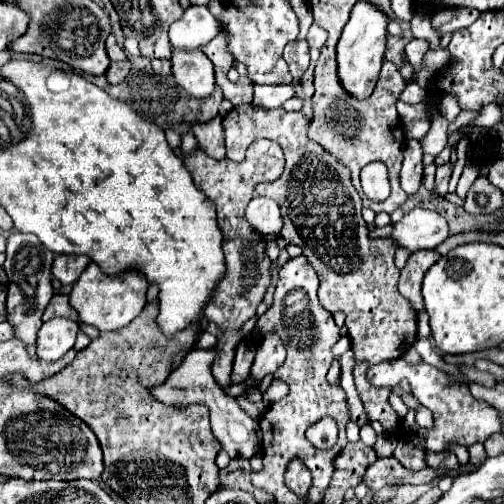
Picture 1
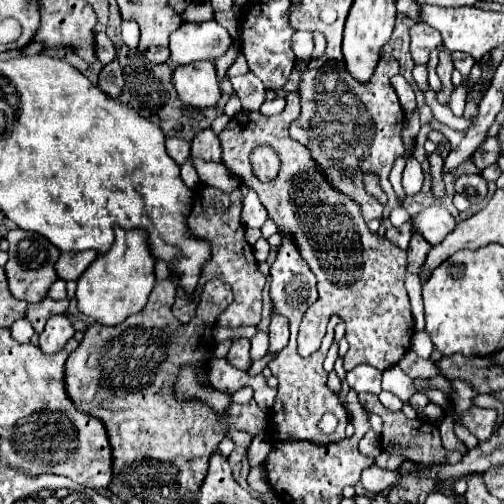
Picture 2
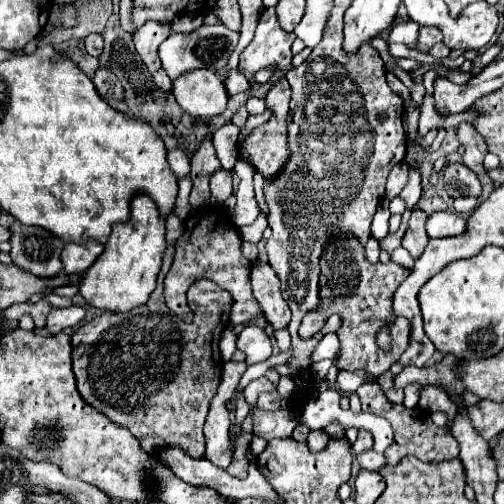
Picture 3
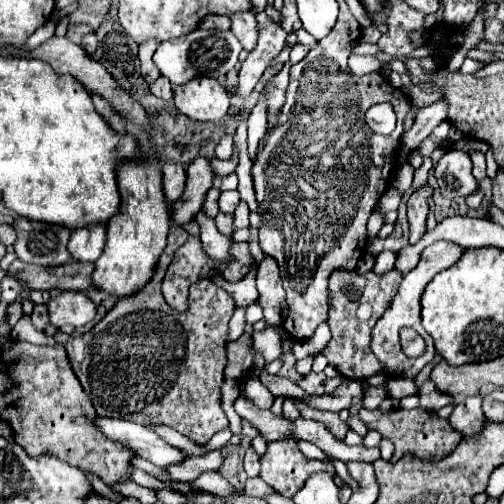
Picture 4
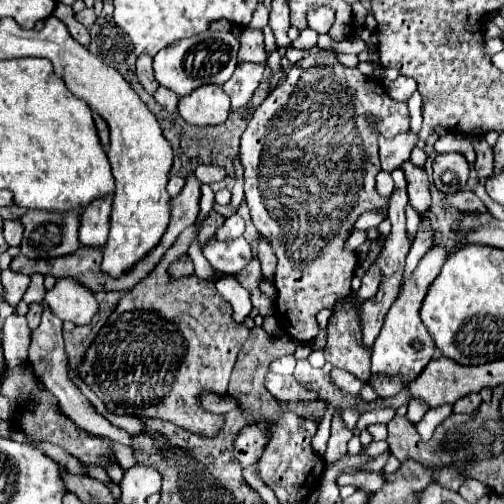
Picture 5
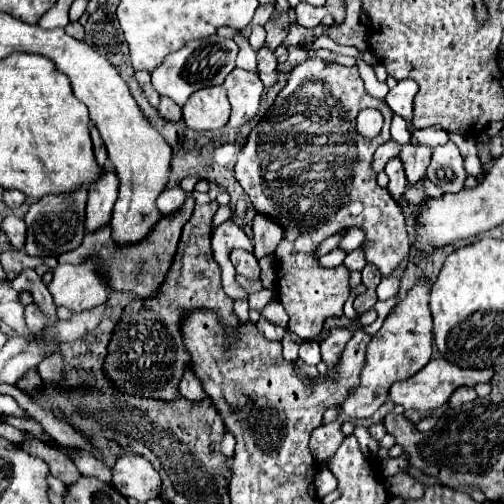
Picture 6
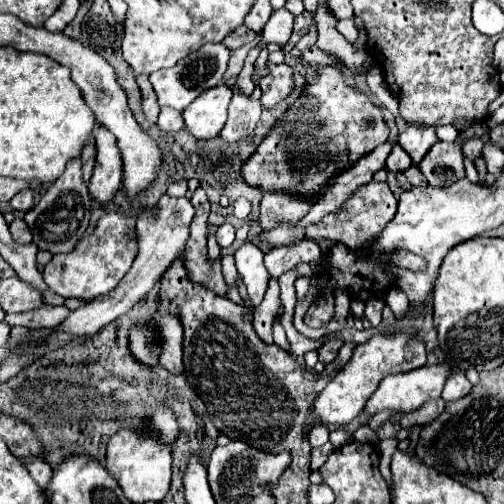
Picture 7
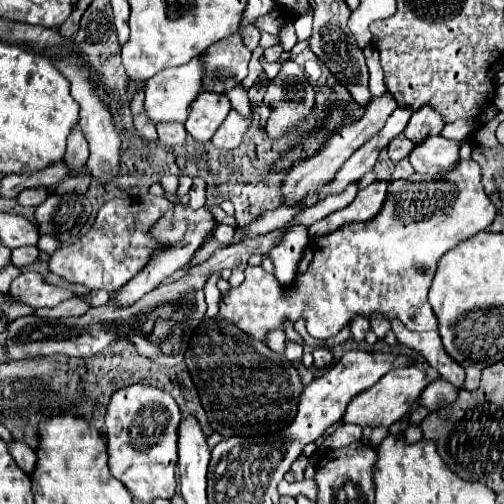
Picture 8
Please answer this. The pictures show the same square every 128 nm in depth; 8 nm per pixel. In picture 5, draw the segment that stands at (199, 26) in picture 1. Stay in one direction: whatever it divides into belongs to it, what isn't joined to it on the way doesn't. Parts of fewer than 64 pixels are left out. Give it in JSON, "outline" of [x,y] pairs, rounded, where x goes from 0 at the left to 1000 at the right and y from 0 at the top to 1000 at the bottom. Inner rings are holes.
{"outline":[[[409,60],[401,67],[353,79],[345,87],[321,95],[306,111],[306,151],[317,171],[345,179],[357,194],[397,171],[409,171],[409,167],[440,171],[460,151],[460,143],[468,135],[472,95],[476,95],[476,87],[460,71],[460,63]]]}

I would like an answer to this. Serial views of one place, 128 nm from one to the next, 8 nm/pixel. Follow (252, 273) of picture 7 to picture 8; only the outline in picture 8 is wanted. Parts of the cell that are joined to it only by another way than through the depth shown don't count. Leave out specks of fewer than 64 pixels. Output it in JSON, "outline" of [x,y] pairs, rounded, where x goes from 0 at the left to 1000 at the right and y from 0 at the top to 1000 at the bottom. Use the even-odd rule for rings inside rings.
{"outline":[[[909,317],[901,341],[893,341],[889,353],[881,353],[881,357],[837,357],[837,353],[833,353],[833,357],[782,357],[782,361],[770,365],[770,385],[766,385],[762,409],[758,409],[758,417],[746,425],[746,433],[738,433],[738,437],[730,437],[730,440],[687,444],[687,448],[679,448],[679,452],[671,452],[671,456],[663,456],[663,460],[655,460],[655,464],[647,464],[647,468],[615,472],[615,480],[611,480],[611,488],[603,492],[599,512],[595,512],[595,520],[591,520],[587,552],[583,552],[583,560],[579,560],[575,567],[560,567],[556,560],[480,560],[472,571],[464,571],[464,575],[456,575],[452,583],[440,587],[433,631],[468,643],[480,659],[488,659],[492,667],[500,667],[500,671],[508,671],[508,675],[516,675],[516,679],[524,679],[528,667],[532,667],[540,655],[563,655],[563,639],[567,639],[567,635],[571,635],[571,639],[587,639],[595,627],[607,631],[607,651],[611,651],[611,659],[615,659],[623,671],[639,671],[639,675],[647,675],[647,671],[655,671],[655,667],[667,667],[683,647],[690,647],[690,643],[698,639],[698,631],[702,631],[706,623],[714,623],[714,627],[722,627],[722,631],[734,631],[738,619],[758,623],[758,627],[762,627],[766,635],[774,635],[774,639],[790,631],[810,655],[821,655],[821,659],[865,655],[865,651],[869,651],[869,635],[865,635],[865,627],[861,627],[861,619],[857,619],[857,607],[853,607],[845,583],[849,583],[849,571],[853,571],[853,563],[857,563],[857,552],[861,552],[869,516],[873,516],[893,492],[905,492],[913,480],[921,480],[921,476],[929,476],[933,468],[948,464],[952,456],[968,452],[968,448],[976,444],[980,429],[984,429],[984,413],[976,409],[972,393],[964,389],[964,381],[960,381],[960,373],[956,373],[952,329],[948,329],[940,317]],[[829,528],[841,528],[845,536],[833,540]]]}

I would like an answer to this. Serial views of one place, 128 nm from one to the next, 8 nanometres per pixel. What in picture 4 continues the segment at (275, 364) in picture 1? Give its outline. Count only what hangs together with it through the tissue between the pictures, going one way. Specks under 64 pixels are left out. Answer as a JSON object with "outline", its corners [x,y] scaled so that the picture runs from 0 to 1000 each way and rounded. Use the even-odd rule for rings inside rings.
{"outline":[[[528,508],[512,524],[508,567],[516,579],[512,603],[524,611],[524,635],[532,643],[556,643],[567,627],[567,587],[560,567],[560,548],[548,516]]]}

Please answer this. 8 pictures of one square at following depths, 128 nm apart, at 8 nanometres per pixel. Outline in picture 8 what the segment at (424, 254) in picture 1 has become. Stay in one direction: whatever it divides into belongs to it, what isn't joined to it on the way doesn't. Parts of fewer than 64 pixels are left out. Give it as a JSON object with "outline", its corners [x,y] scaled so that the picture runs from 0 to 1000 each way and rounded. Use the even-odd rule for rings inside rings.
{"outline":[[[853,206],[841,214],[833,214],[833,222],[817,226],[817,238],[810,242],[810,254],[802,258],[802,266],[821,282],[837,282],[849,266],[873,266],[881,254],[881,238],[873,238],[873,222],[865,222]]]}

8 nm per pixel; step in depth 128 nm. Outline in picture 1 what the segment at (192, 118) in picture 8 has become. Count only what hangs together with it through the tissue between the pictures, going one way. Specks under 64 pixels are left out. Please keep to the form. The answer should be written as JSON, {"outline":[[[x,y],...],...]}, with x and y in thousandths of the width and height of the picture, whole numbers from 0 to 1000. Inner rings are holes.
{"outline":[[[341,103],[341,151],[381,194],[413,194],[425,167],[425,127],[397,103]]]}

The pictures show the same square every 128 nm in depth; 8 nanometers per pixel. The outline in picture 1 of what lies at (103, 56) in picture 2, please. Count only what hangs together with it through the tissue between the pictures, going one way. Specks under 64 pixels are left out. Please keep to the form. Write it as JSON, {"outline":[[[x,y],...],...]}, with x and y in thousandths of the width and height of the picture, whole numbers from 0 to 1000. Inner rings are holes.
{"outline":[[[218,67],[214,79],[210,79],[210,95],[214,95],[214,115],[218,115],[218,119],[246,119],[246,115],[250,115],[246,99],[230,87],[230,79],[226,79],[222,67]]]}

